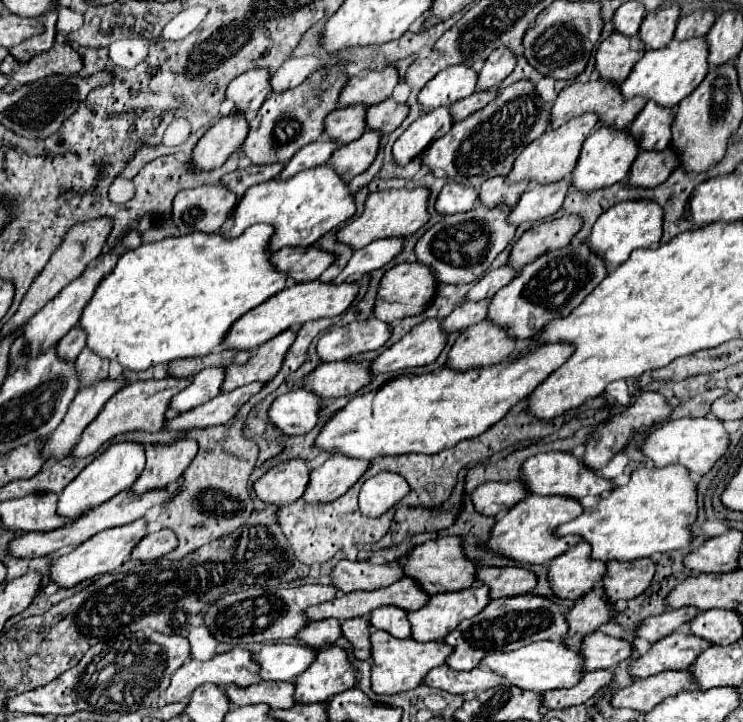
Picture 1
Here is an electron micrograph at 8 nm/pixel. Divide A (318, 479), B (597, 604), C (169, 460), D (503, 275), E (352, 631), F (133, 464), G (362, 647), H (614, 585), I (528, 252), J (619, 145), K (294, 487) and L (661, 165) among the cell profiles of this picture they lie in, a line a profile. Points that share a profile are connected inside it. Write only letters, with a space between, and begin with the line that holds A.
A
B
C
D
E G
F
H
I
J
K
L

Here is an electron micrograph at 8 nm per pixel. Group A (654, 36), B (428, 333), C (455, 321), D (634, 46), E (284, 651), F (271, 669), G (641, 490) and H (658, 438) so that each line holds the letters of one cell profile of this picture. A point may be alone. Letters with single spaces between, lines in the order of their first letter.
A
B
C
D
E F
G
H

